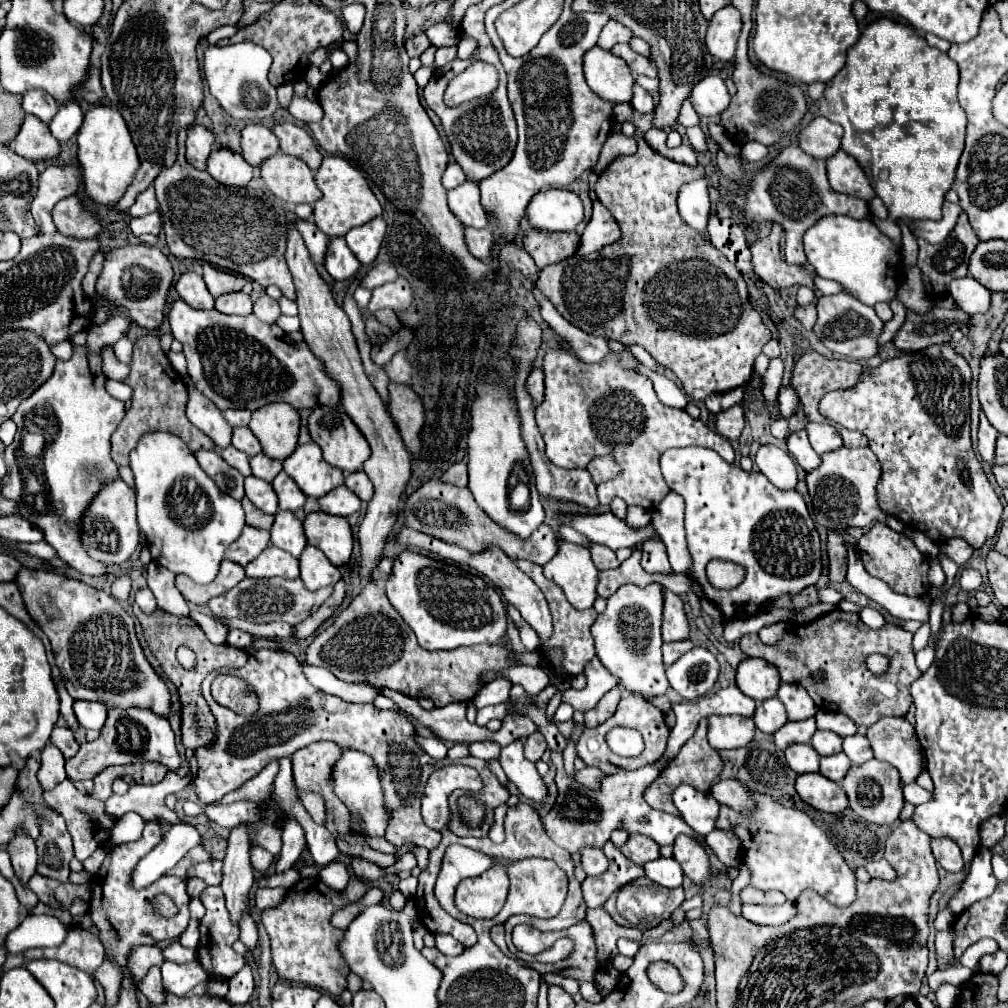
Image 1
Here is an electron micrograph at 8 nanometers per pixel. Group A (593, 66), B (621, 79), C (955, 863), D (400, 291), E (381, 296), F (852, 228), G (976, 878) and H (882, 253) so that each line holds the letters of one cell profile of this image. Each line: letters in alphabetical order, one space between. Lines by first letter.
A B
C
D E
F H
G

